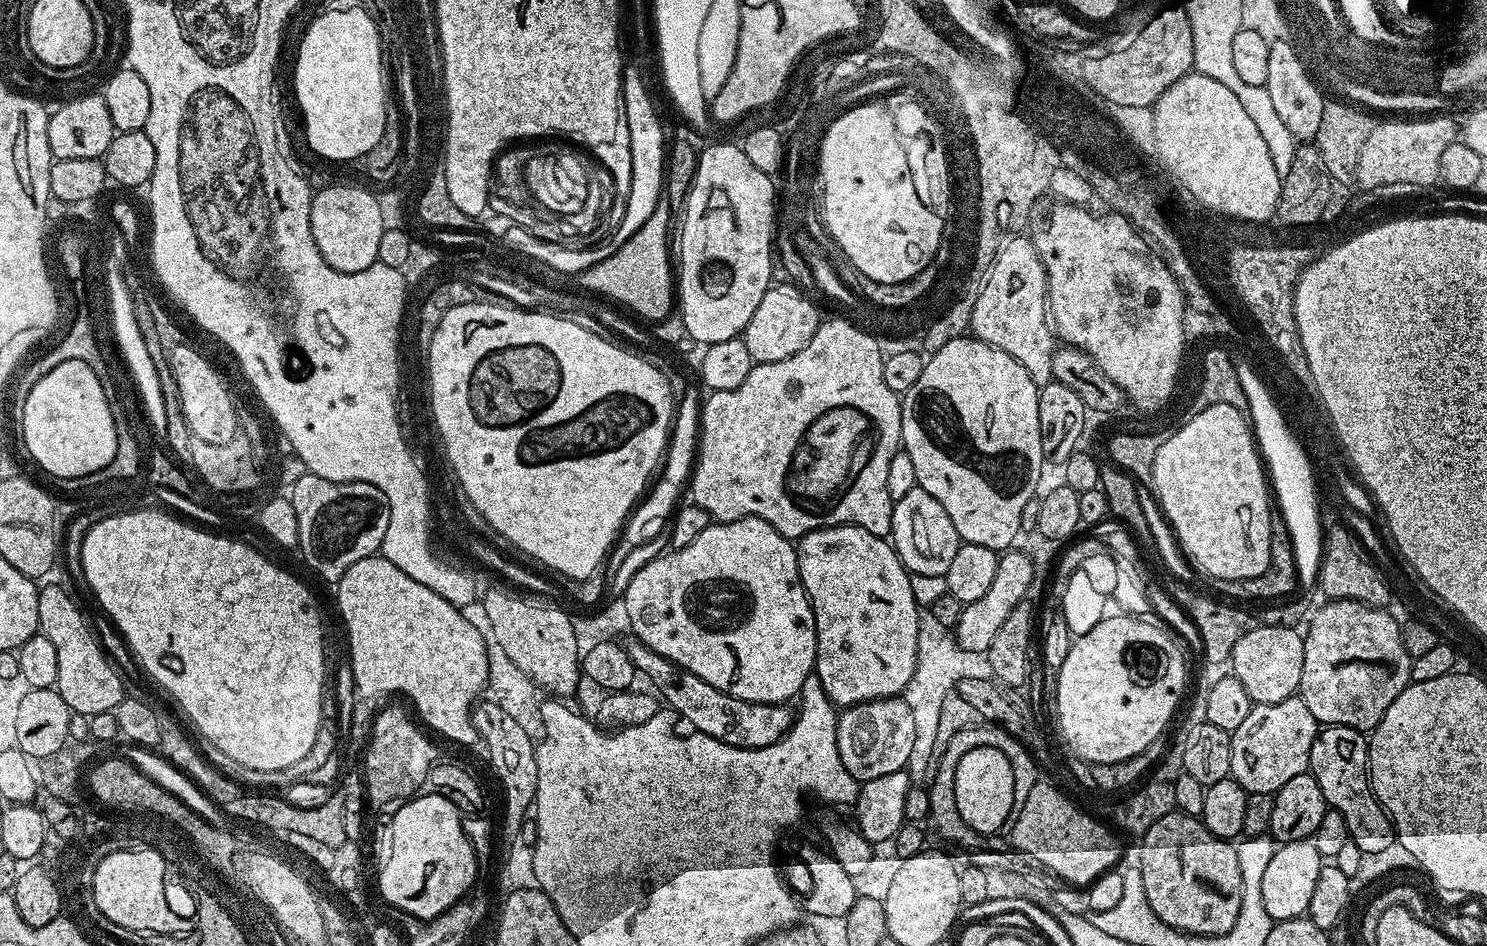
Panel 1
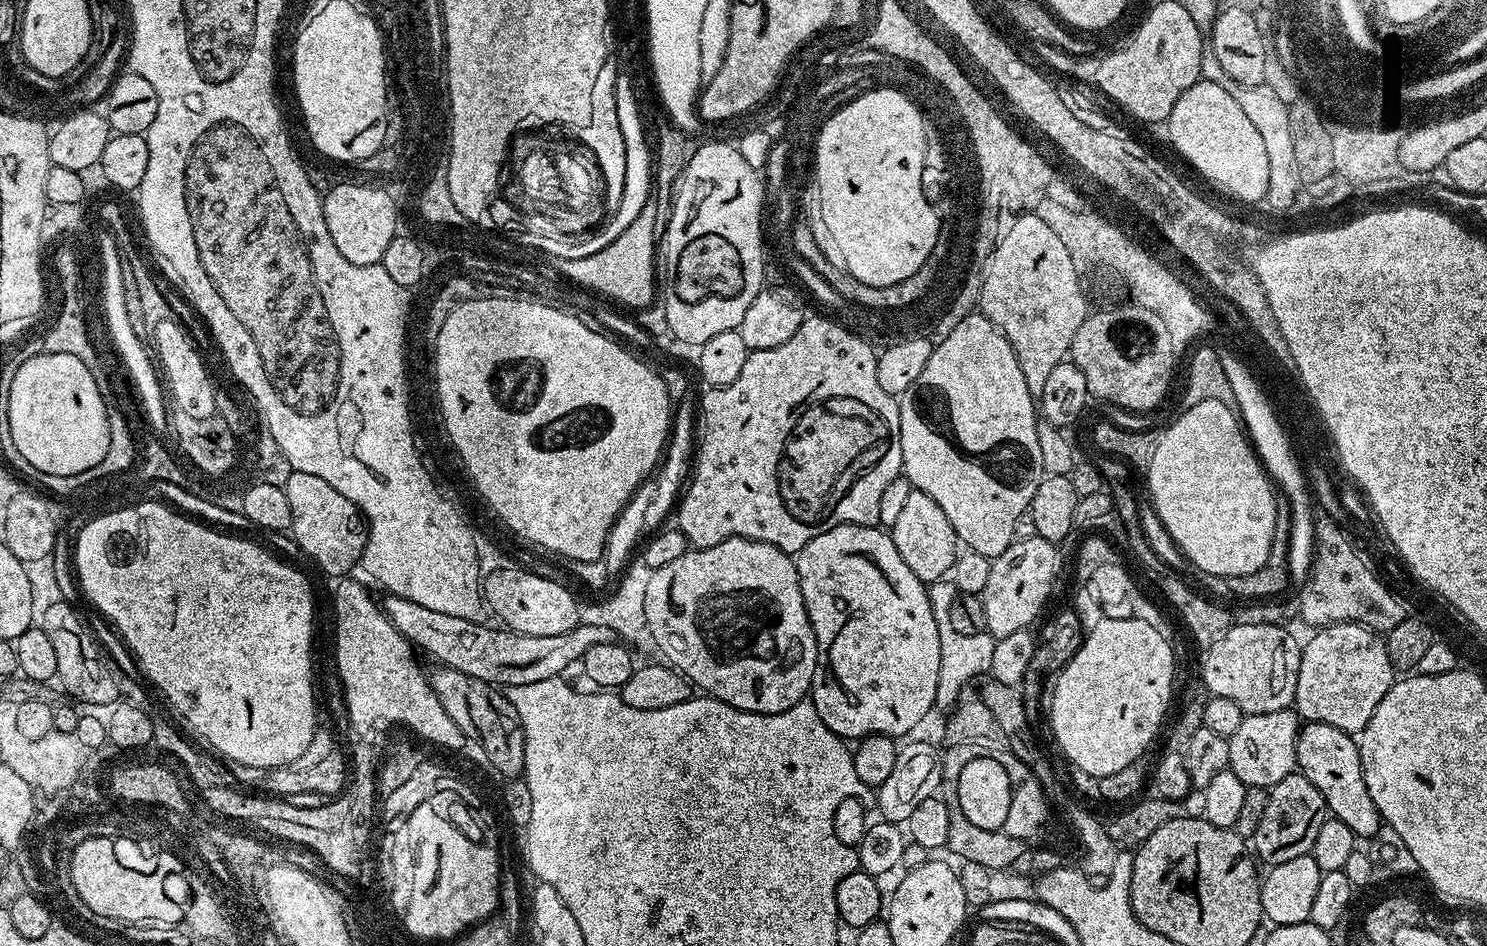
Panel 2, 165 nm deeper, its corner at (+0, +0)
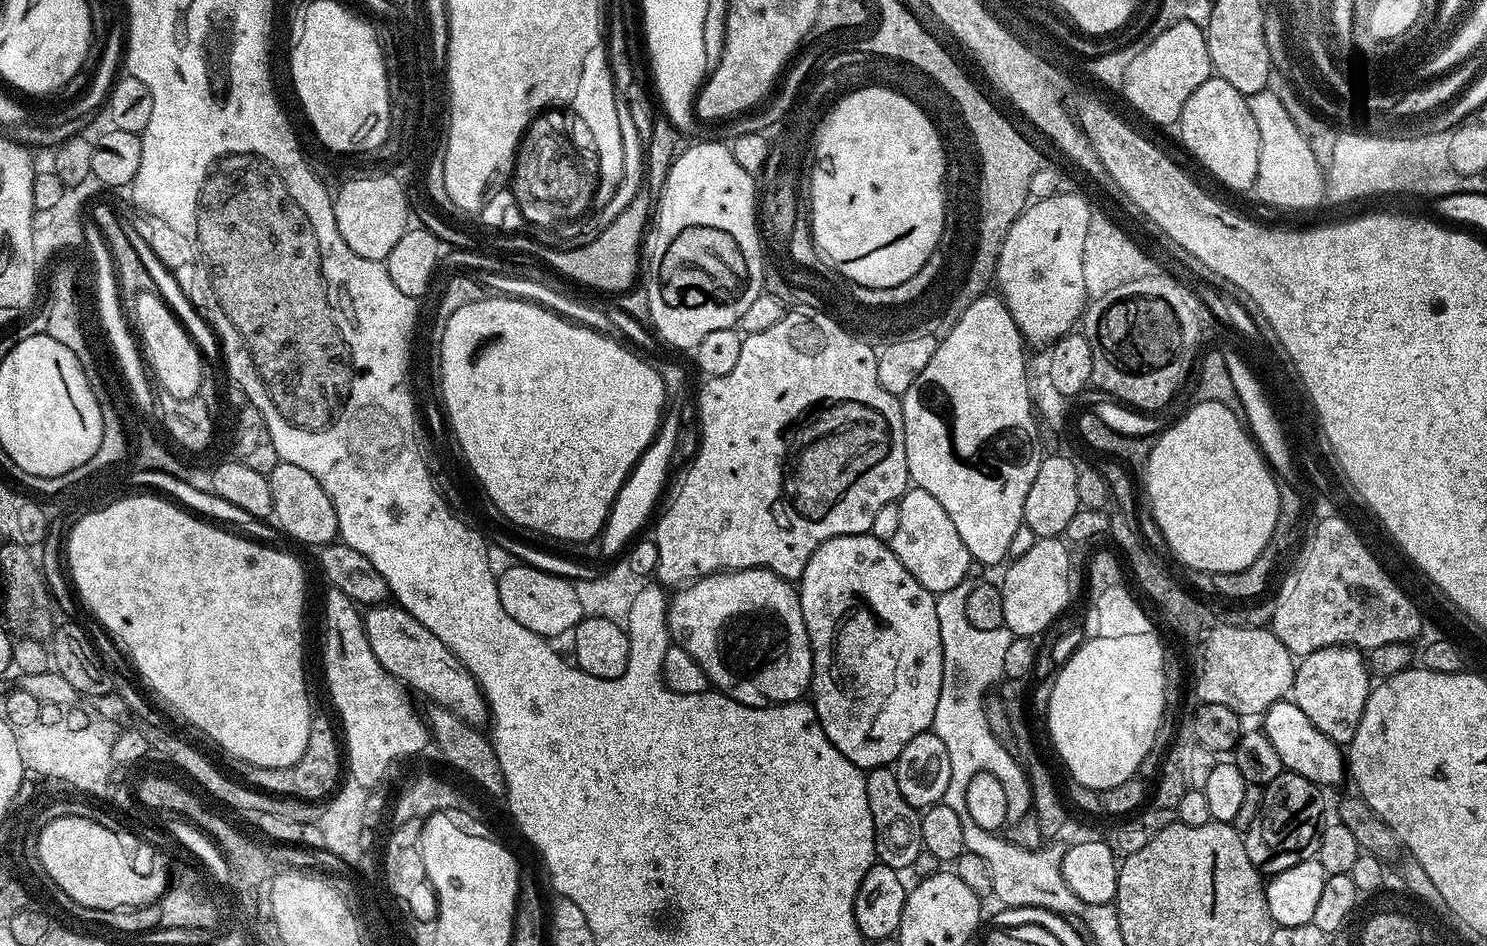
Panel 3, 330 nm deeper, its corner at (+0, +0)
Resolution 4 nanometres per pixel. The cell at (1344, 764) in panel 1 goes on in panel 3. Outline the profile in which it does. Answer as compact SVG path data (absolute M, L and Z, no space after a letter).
M1290 698L1274 702L1262 714L1262 731L1270 738L1270 746L1278 750L1278 758L1282 758L1285 769L1302 778L1306 778L1317 786L1324 784L1340 784L1346 780L1346 756L1341 745L1334 743Z

